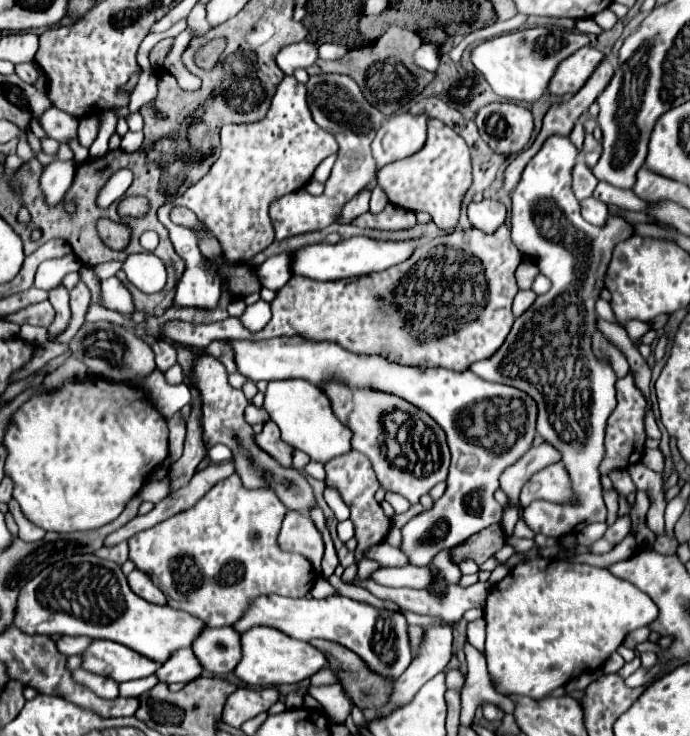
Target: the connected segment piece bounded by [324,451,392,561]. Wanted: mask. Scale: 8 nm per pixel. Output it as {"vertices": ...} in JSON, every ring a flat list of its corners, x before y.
{"vertices":[[352,451,344,457,336,457,332,461,328,461,326,465,326,485,330,487,336,487,340,493,342,493,342,499,348,503,350,507,350,519,356,527,356,539,358,539,358,547,356,547,356,559,362,561,364,559,364,553,382,543,386,537,388,537,388,531,392,529,392,519,384,515,380,503,374,499,374,493,380,489,380,483,374,475,374,469,372,469,372,463,370,459,366,459,366,455,358,453,358,451]]}

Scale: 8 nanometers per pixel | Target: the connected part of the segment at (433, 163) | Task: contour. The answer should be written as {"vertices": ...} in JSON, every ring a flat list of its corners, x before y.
{"vertices":[[428,119,428,141,416,155,394,161,386,165,382,173,378,173,378,185,386,191,390,203,408,211,426,211,440,229,452,229,458,223,460,201,466,189,470,187,470,183,472,183,472,161,470,161,470,151,466,147,466,141,438,119]]}

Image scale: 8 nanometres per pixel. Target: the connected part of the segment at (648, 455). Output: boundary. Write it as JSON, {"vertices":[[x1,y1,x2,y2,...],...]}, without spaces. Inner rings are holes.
{"vertices":[[646,449,644,457,642,457,642,463,646,467,650,467,652,471,656,471,656,473,664,473,666,457,664,457,664,453,660,449]]}

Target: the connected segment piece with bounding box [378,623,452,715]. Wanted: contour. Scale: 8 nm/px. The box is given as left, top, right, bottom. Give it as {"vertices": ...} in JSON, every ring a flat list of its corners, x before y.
{"vertices":[[452,623,430,625,424,629,420,647,402,677,398,677,396,687,392,691,392,699,378,709,380,715,390,713,394,707,412,701,412,697,428,683,430,677,442,673,452,657]]}

